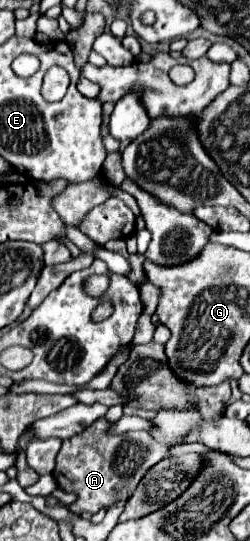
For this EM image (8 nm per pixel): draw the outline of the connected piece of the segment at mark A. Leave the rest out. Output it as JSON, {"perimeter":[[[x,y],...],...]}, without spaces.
{"perimeter":[[[103,418],[93,422],[89,428],[85,428],[83,434],[63,440],[63,446],[57,454],[53,478],[63,492],[77,496],[77,500],[67,506],[77,516],[83,512],[95,514],[99,508],[109,508],[111,504],[115,504],[115,500],[127,500],[145,472],[153,464],[169,456],[167,448],[155,442],[145,430],[109,436],[105,432],[105,426],[109,426],[109,422]]]}

